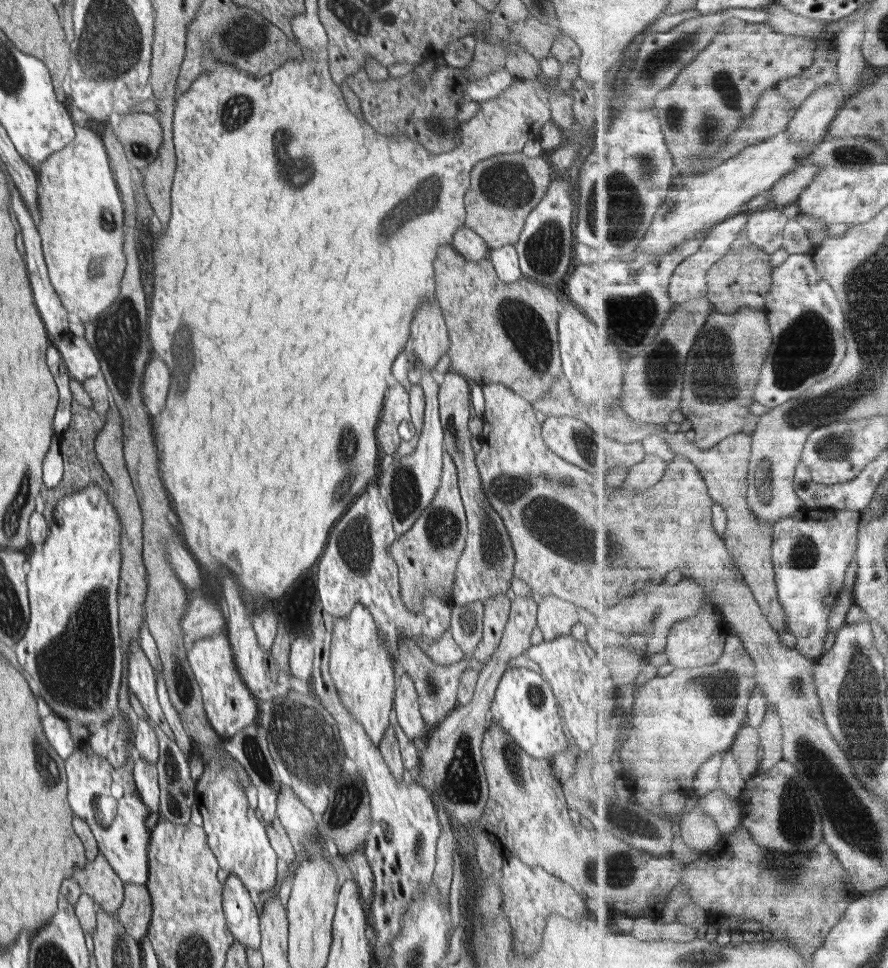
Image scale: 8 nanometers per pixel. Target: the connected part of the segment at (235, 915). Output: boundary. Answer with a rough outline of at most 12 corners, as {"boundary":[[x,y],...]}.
{"boundary":[[233,875],[223,886],[223,912],[246,950],[261,946],[260,917]]}

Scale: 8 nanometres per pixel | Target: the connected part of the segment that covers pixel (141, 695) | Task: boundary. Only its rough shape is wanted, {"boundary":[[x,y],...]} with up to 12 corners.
{"boundary":[[139,642],[128,649],[128,684],[150,720],[174,738],[156,676]]}

